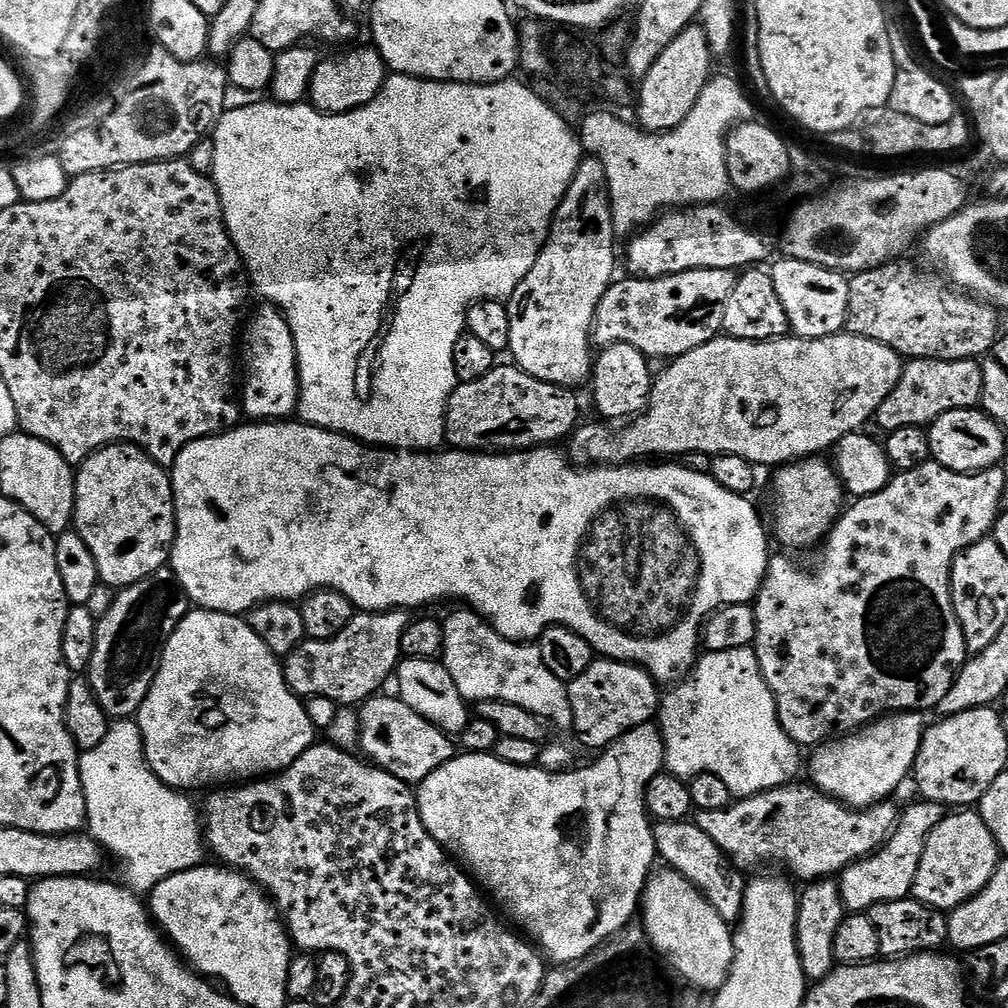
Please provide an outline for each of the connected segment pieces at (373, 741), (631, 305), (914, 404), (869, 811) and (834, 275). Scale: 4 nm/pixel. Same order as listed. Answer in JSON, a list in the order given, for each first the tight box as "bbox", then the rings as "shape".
[{"bbox":[358,694,457,786],"shape":[[[377,694],[364,701],[358,708],[358,748],[375,767],[394,774],[402,782],[418,786],[434,770],[455,760],[457,745],[449,733],[426,722],[422,714],[410,710],[406,702],[395,695]]]},{"bbox":[592,270,738,358],"shape":[[[686,270],[682,274],[670,274],[653,280],[627,279],[617,279],[608,287],[606,294],[602,294],[592,325],[593,341],[600,346],[629,344],[649,358],[675,358],[690,350],[698,350],[698,346],[715,340],[724,332],[726,302],[738,276],[730,270]]]},{"bbox":[874,359,982,433],"shape":[[[909,359],[904,365],[904,372],[900,375],[898,386],[890,390],[886,402],[877,410],[874,420],[884,427],[885,433],[902,430],[902,426],[931,426],[939,416],[950,410],[975,408],[980,403],[982,394],[982,364],[980,360],[914,360]]]},{"bbox":[694,782,901,882],"shape":[[[793,782],[791,784],[785,784],[782,788],[771,788],[768,792],[759,792],[757,796],[746,796],[737,799],[735,802],[728,805],[728,807],[722,810],[699,810],[695,813],[694,822],[701,828],[706,835],[715,842],[723,852],[726,853],[730,858],[734,858],[735,863],[740,866],[745,866],[751,860],[781,860],[790,871],[793,872],[791,875],[795,877],[797,881],[800,882],[811,882],[813,880],[823,880],[825,878],[832,878],[841,871],[842,863],[840,864],[840,856],[851,857],[852,851],[856,848],[856,828],[860,828],[864,824],[864,816],[868,820],[889,820],[889,822],[895,822],[899,820],[901,809],[899,807],[895,808],[892,802],[881,802],[879,804],[874,804],[870,808],[860,810],[853,810],[848,807],[847,804],[841,804],[839,800],[833,800],[830,796],[825,796],[819,788],[813,786],[811,783],[805,782],[805,784],[800,784],[801,782]]]},{"bbox":[770,258,850,340],"shape":[[[780,258],[770,275],[774,290],[786,310],[789,329],[802,340],[817,340],[827,336],[839,336],[845,331],[848,322],[850,290],[849,277],[834,268],[823,268],[814,262],[802,262]]]}]

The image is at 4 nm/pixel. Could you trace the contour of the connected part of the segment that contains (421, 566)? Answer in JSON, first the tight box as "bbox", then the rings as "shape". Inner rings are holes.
{"bbox":[170,422,770,682],"shape":[[[244,422],[235,430],[224,430],[219,433],[218,438],[205,438],[202,440],[191,440],[188,447],[180,452],[179,458],[172,463],[170,475],[172,477],[172,493],[176,499],[176,511],[178,513],[178,527],[176,530],[176,541],[172,543],[170,553],[170,567],[175,572],[178,582],[183,586],[189,597],[201,600],[203,607],[208,610],[223,610],[232,616],[247,614],[255,604],[264,604],[268,600],[286,600],[299,602],[309,592],[318,592],[322,588],[331,588],[334,592],[341,592],[357,610],[366,612],[391,612],[393,610],[413,610],[420,608],[423,604],[432,604],[435,600],[444,600],[447,596],[453,596],[456,600],[465,600],[469,609],[475,610],[492,629],[500,633],[502,638],[517,642],[532,642],[545,632],[549,626],[559,626],[574,630],[591,646],[593,653],[610,660],[625,660],[627,664],[638,664],[652,674],[652,679],[657,682],[672,680],[668,682],[679,682],[685,679],[687,673],[693,671],[694,657],[702,644],[702,625],[717,608],[726,604],[738,604],[741,602],[752,602],[756,599],[756,593],[760,591],[764,574],[770,559],[770,551],[764,545],[764,524],[756,513],[756,508],[750,502],[748,496],[734,496],[730,490],[718,486],[718,482],[710,478],[707,471],[684,472],[683,463],[680,462],[633,462],[631,464],[617,464],[615,466],[600,466],[595,470],[581,470],[575,463],[567,462],[560,456],[556,456],[557,449],[552,446],[543,448],[530,448],[523,454],[452,454],[456,456],[436,456],[440,454],[397,454],[392,450],[381,450],[375,446],[365,446],[358,440],[342,438],[339,432],[325,432],[318,430],[312,424],[303,422]]]}

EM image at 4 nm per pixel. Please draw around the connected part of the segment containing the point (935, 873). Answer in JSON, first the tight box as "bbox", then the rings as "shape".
{"bbox":[912,810,1002,910],"shape":[[[956,810],[953,814],[945,815],[938,826],[930,834],[926,846],[922,850],[922,858],[918,862],[918,874],[914,874],[914,886],[912,887],[912,896],[921,900],[927,908],[937,910],[951,910],[962,906],[970,898],[977,896],[994,878],[996,868],[1002,859],[1000,847],[996,844],[994,834],[986,826],[986,822],[976,810]]]}

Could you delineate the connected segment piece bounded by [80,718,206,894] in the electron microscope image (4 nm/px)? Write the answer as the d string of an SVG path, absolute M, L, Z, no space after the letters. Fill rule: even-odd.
M116 718L109 723L108 733L106 738L102 738L102 742L98 742L98 746L94 746L94 750L84 752L80 757L80 781L82 782L82 790L86 798L86 810L88 811L86 817L86 828L93 840L100 843L100 847L104 849L105 853L114 855L120 859L120 872L123 883L131 888L137 894L151 893L152 889L158 886L158 882L162 882L166 878L170 878L179 872L185 872L191 868L201 867L203 856L206 856L206 841L202 831L202 816L196 808L187 800L183 791L171 788L169 784L163 784L162 781L154 775L152 769L148 766L148 761L144 759L144 743L140 737L140 726L132 718Z

